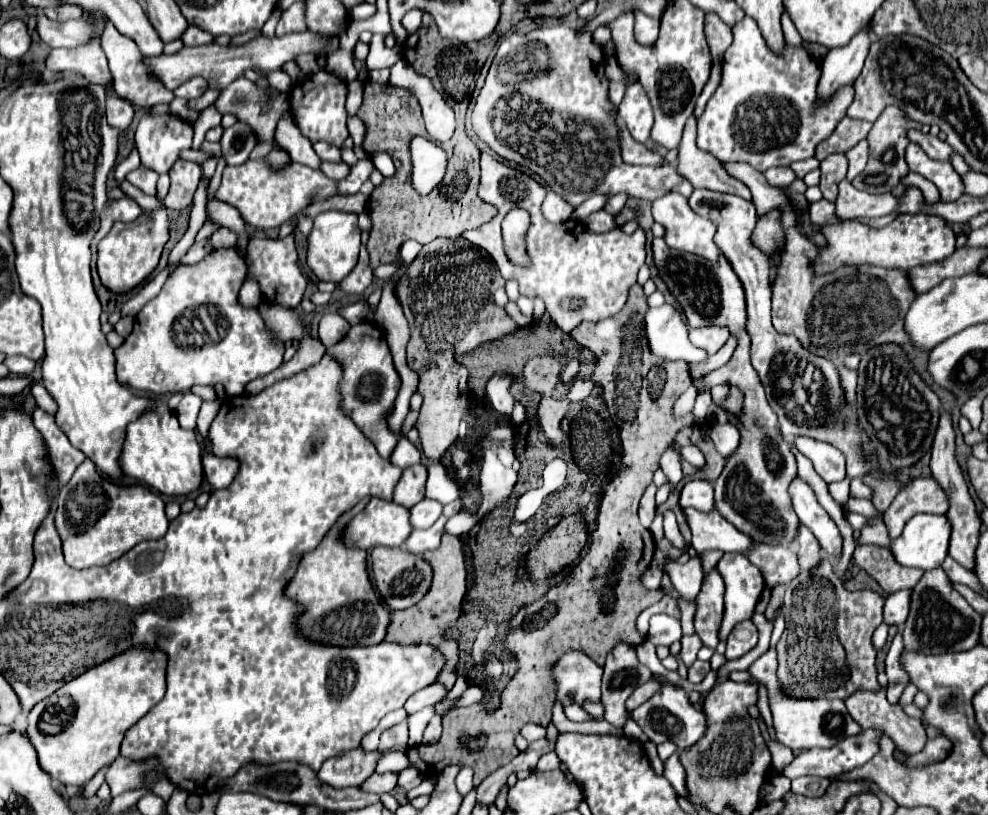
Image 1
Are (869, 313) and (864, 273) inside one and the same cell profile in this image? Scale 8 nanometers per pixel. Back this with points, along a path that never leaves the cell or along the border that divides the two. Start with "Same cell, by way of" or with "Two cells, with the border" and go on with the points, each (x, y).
Same cell, by way of (869, 293)

